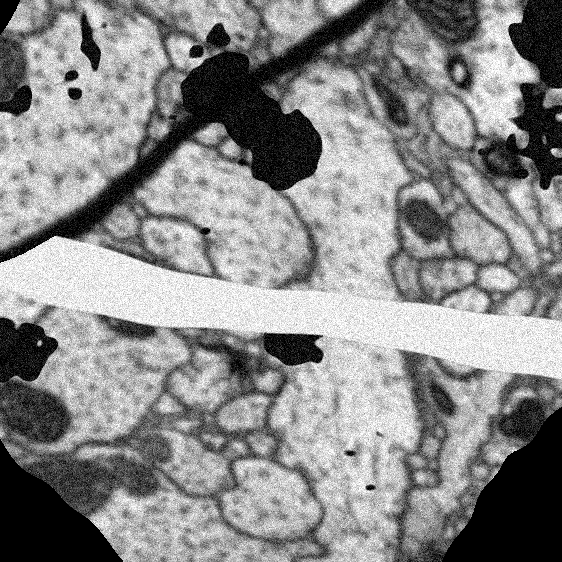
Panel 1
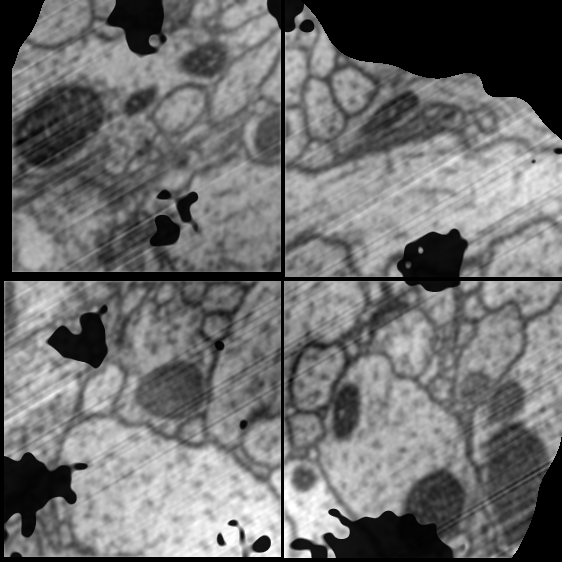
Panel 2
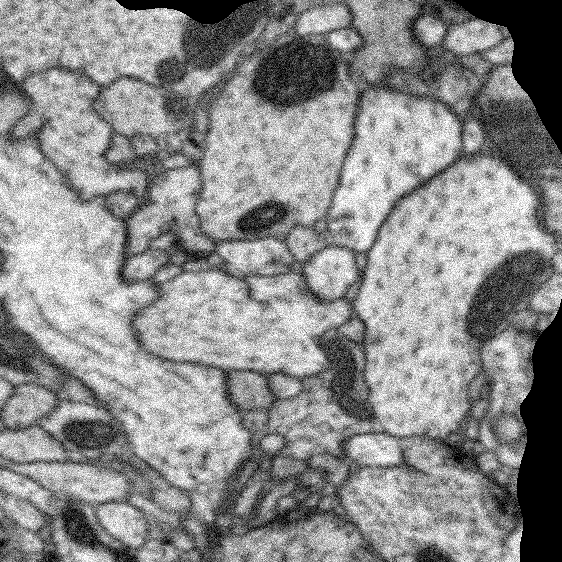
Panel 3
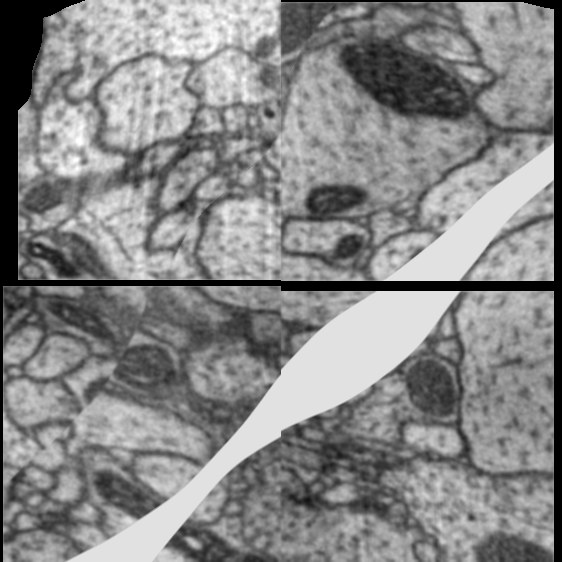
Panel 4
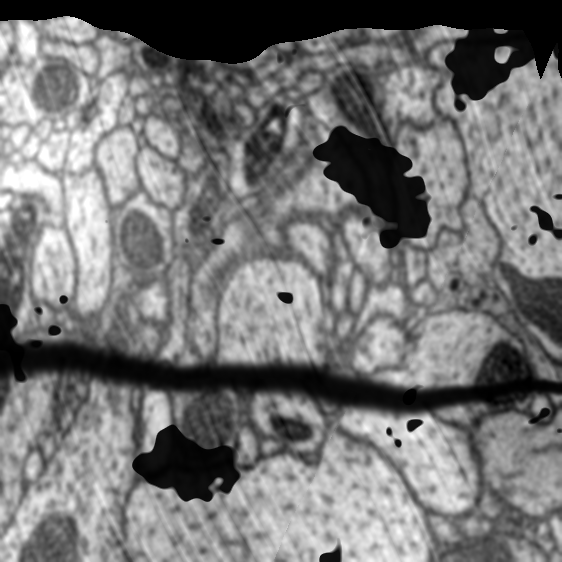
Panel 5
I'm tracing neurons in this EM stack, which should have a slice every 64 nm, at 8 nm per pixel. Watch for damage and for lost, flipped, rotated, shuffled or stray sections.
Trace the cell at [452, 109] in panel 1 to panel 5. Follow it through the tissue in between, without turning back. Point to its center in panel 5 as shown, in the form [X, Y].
[53, 274]

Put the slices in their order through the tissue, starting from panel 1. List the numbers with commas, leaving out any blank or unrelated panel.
1, 2, 3, 4, 5

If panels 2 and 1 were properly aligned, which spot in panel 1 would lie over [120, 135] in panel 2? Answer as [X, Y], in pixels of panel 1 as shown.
[427, 54]

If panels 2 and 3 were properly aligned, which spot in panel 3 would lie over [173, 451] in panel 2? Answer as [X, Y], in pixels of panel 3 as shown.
[375, 338]

